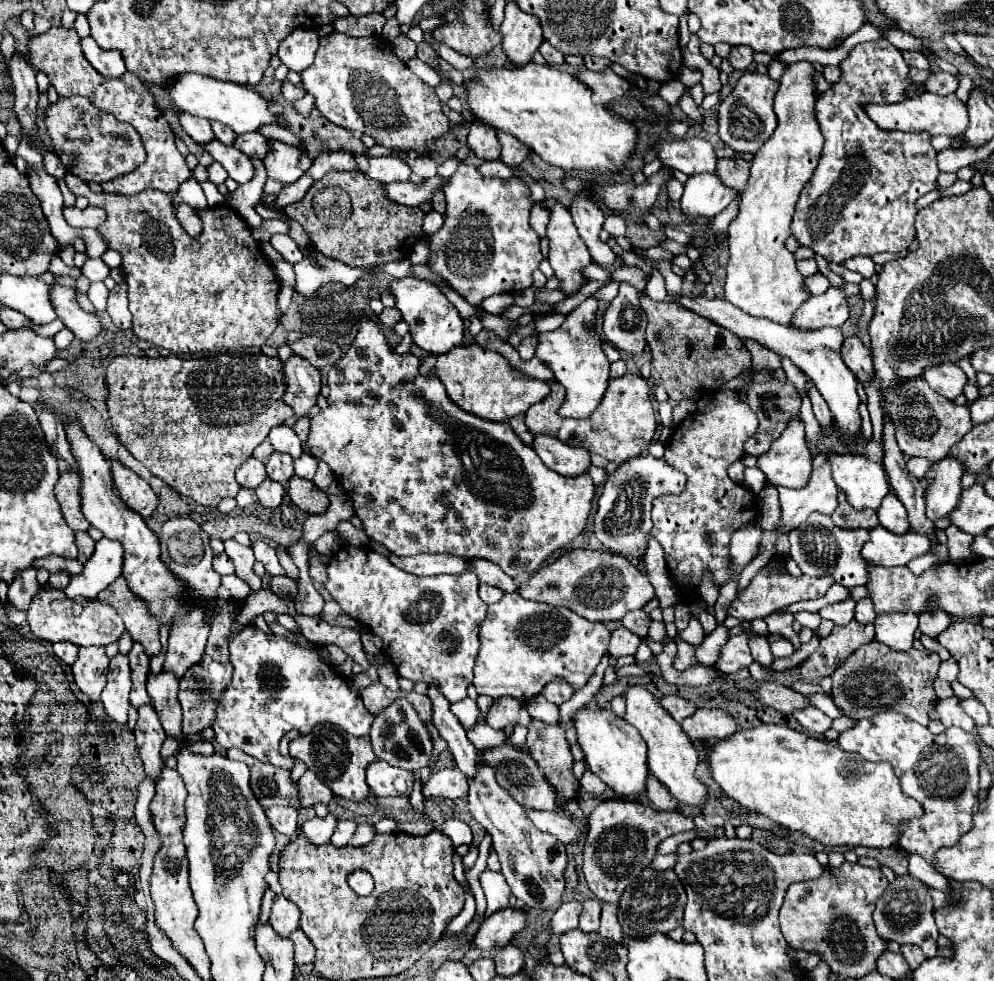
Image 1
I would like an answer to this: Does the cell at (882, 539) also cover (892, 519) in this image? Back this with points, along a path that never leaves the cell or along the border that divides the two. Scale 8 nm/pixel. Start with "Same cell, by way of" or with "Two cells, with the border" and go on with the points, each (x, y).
Two cells, with the border (880, 524), (883, 527), (886, 527), (891, 533), (898, 534), (905, 533), (905, 531), (910, 528)

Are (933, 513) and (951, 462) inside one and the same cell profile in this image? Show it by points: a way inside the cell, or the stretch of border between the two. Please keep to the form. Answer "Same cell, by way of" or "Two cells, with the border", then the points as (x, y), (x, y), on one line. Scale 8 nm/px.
Same cell, by way of (947, 500)

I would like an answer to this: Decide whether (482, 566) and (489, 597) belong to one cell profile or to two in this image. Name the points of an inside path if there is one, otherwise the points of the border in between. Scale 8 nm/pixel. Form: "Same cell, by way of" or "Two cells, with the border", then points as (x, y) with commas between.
Two cells, with the border (480, 582), (487, 583), (487, 585), (498, 587), (499, 589), (502, 589), (506, 594)

